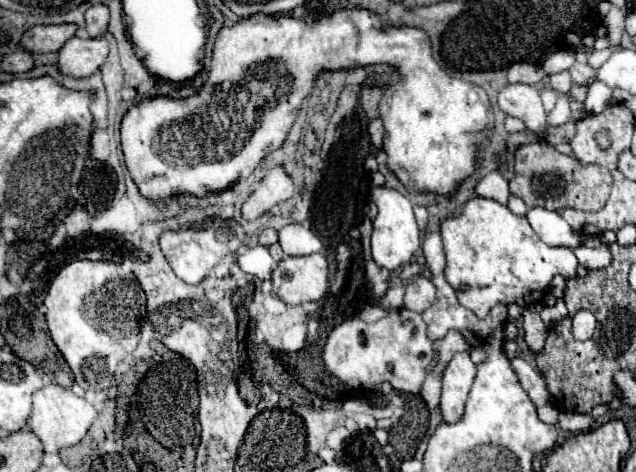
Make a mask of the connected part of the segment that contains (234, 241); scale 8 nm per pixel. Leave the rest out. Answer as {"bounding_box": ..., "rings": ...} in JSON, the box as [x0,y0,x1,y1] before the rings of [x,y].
{"bounding_box":[160,218,244,284],"rings":[[[214,218],[214,224],[206,230],[192,230],[186,226],[176,232],[168,230],[160,236],[160,246],[164,256],[168,258],[176,276],[188,284],[202,282],[216,264],[220,264],[228,254],[236,254],[242,244],[244,244],[242,226],[234,220],[220,220],[220,218]]]}

